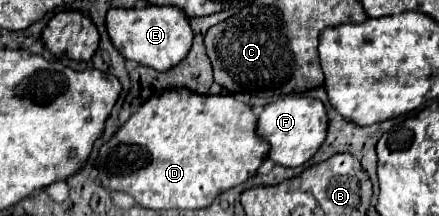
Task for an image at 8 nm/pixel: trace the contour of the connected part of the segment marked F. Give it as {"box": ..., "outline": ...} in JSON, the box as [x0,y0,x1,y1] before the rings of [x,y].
{"box":[257,96,329,168],"outline":[[[287,96],[277,102],[271,102],[263,108],[257,120],[257,134],[271,144],[269,158],[275,164],[289,168],[297,168],[309,162],[317,154],[317,150],[325,144],[327,130],[329,130],[329,116],[325,104],[309,96]]]}

